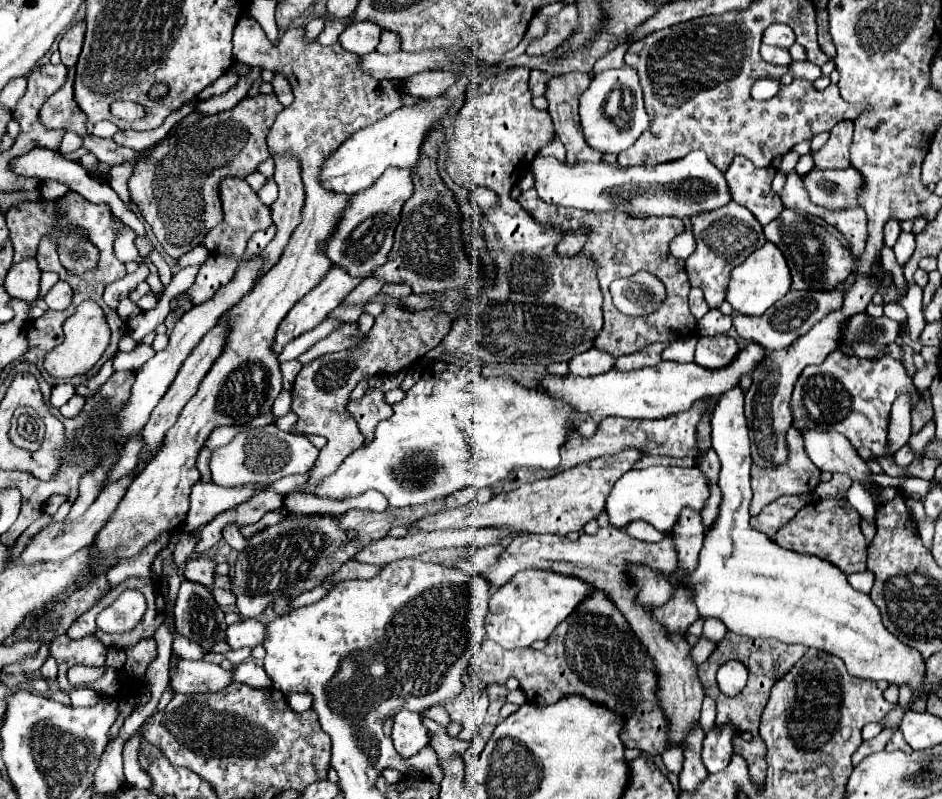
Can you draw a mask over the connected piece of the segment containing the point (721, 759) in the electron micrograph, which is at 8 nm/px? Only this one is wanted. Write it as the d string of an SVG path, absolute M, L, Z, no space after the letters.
M724 723L724 725L714 725L704 739L704 747L702 747L702 763L706 765L708 773L718 773L722 771L732 757L732 741L734 737L742 737L749 741L752 735L749 732L740 731L736 725L732 723Z

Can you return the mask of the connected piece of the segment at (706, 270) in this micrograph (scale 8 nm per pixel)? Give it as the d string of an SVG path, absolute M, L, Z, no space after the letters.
M730 201L720 209L714 209L712 213L700 213L690 221L696 239L696 251L686 259L688 281L692 287L700 287L704 291L706 303L714 309L726 297L730 271L736 265L740 265L750 253L760 249L766 243L766 239L758 219L748 209L744 209L734 201Z

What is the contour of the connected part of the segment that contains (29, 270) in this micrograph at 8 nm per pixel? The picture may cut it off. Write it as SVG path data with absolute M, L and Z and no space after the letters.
M36 259L14 263L6 275L4 287L10 297L16 297L26 303L36 303L40 295L40 269Z

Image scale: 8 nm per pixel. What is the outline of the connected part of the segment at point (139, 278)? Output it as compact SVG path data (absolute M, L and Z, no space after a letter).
M142 263L142 265L138 267L138 271L134 271L134 273L130 273L130 275L122 277L120 281L114 281L114 283L106 285L106 289L104 289L104 303L116 311L118 305L120 305L120 301L126 299L128 293L138 287L138 283L146 281L148 273L150 273L148 267Z

